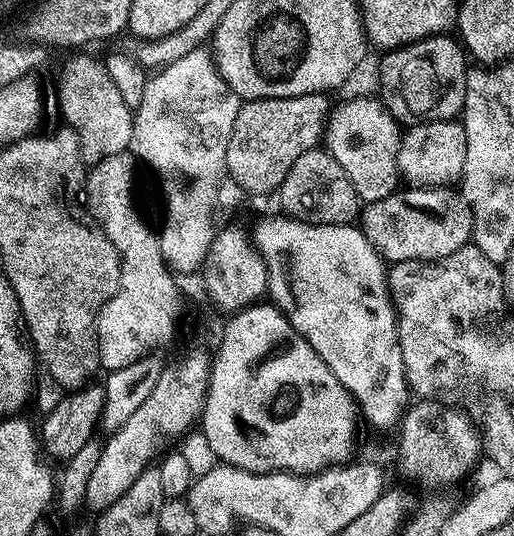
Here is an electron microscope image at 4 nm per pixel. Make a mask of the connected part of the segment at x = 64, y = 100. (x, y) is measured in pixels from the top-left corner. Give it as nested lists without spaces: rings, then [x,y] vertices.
[[[78,58],[62,76],[58,86],[58,106],[66,117],[65,125],[79,138],[79,150],[86,164],[101,164],[129,147],[135,111],[124,104],[105,65],[92,58]]]

